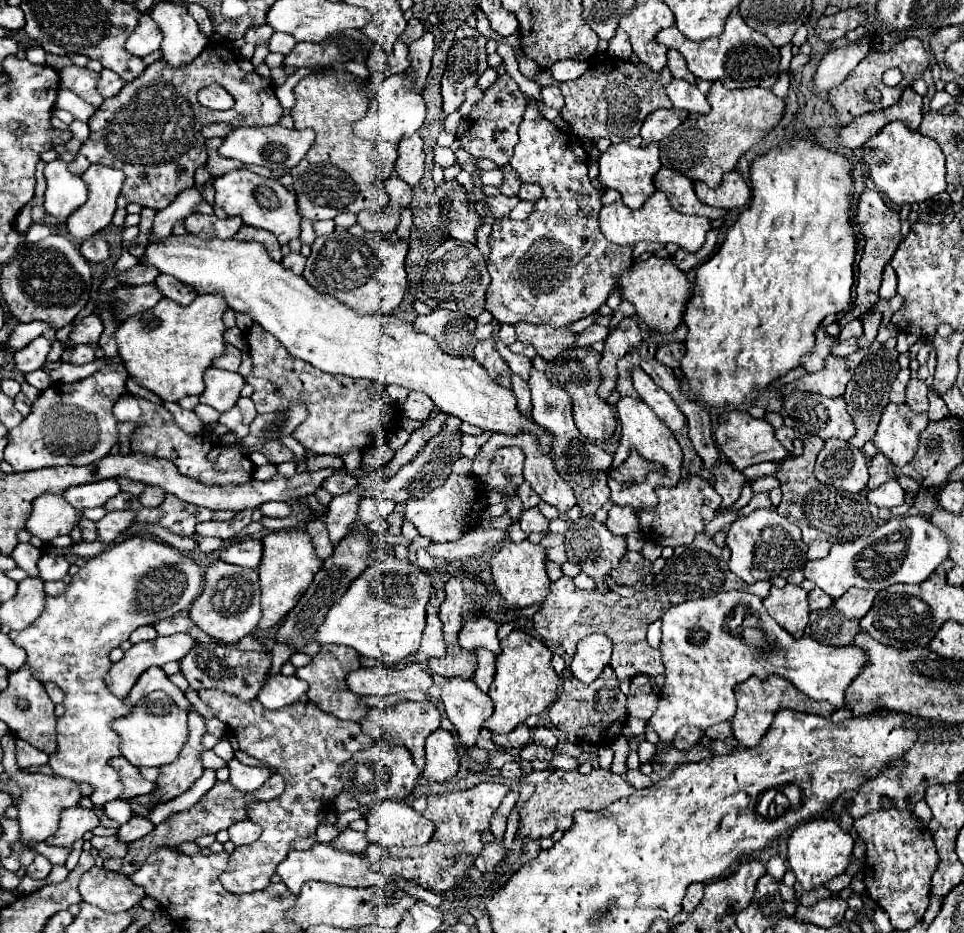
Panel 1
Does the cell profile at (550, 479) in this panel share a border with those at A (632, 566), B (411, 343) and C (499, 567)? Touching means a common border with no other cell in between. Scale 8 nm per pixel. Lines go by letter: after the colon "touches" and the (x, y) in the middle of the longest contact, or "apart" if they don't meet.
A: apart
B: touches (524, 433)
C: apart

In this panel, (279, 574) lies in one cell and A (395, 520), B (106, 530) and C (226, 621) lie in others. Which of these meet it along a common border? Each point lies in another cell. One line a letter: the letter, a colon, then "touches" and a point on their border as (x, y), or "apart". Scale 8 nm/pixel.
A: apart
B: apart
C: touches (260, 598)

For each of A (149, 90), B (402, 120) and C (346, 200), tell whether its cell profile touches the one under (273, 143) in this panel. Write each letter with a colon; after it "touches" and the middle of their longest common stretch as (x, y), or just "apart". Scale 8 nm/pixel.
A: touches (256, 125)
B: apart
C: touches (310, 146)

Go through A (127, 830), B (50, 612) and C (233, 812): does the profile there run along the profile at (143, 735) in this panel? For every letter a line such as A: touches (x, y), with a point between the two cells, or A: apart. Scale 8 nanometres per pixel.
A: apart
B: touches (117, 731)
C: apart

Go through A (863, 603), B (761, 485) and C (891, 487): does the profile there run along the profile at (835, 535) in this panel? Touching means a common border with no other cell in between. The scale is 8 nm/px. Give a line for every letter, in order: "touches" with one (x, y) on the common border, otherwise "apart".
A: apart
B: touches (778, 480)
C: touches (869, 501)

